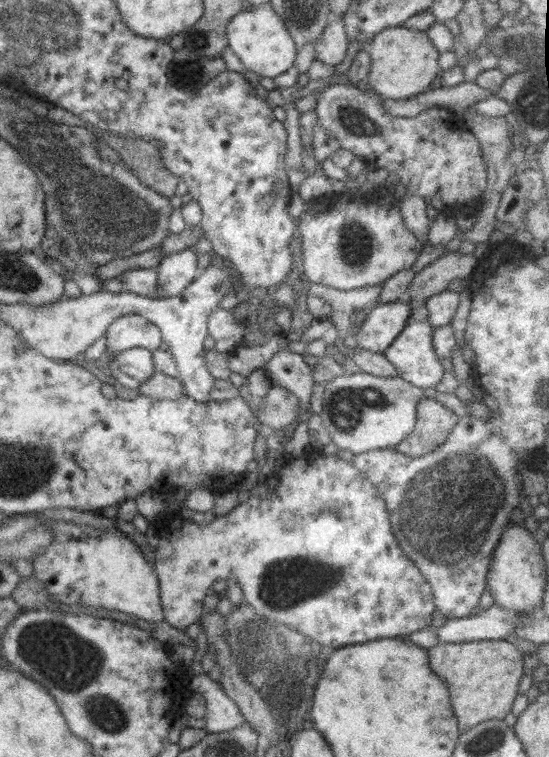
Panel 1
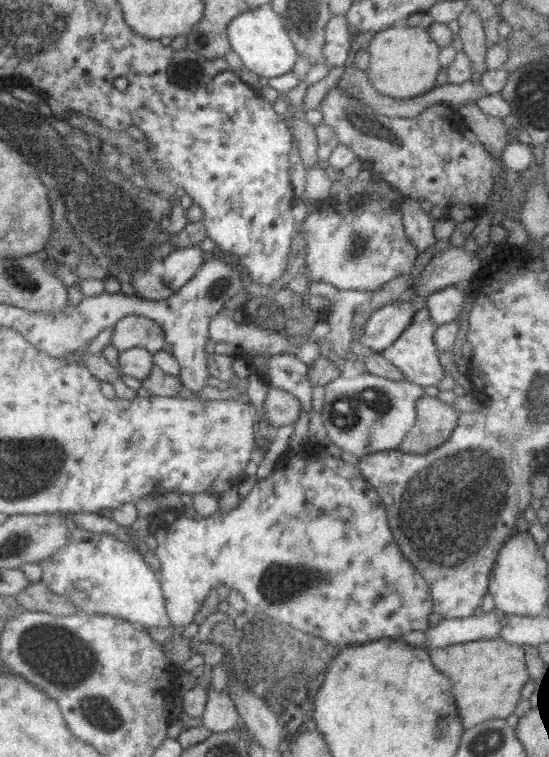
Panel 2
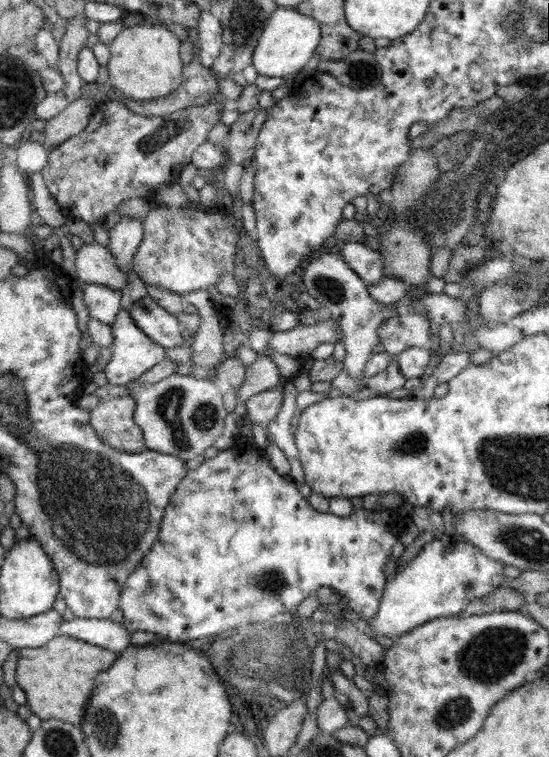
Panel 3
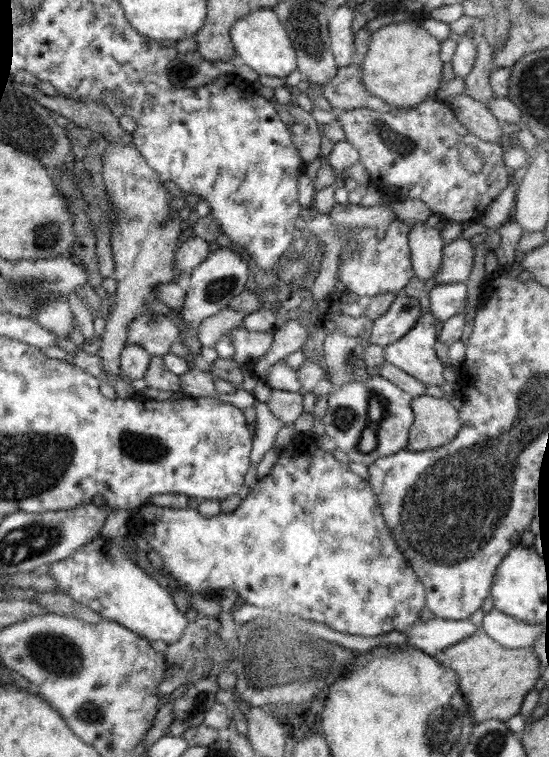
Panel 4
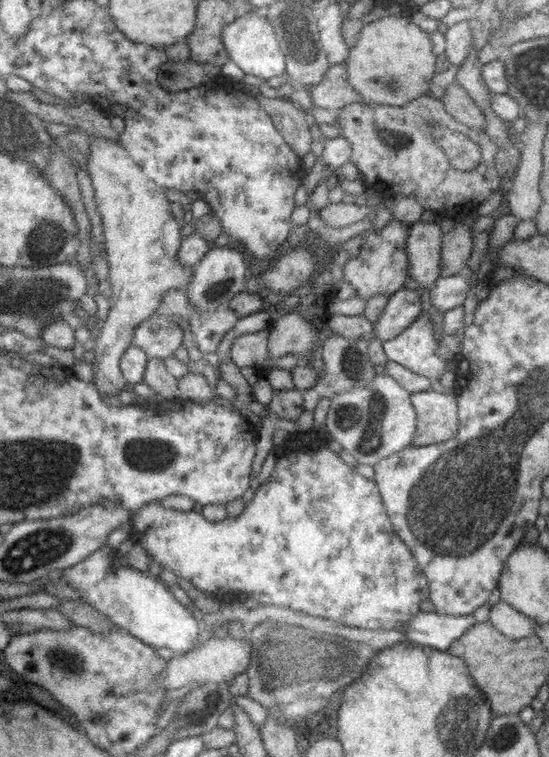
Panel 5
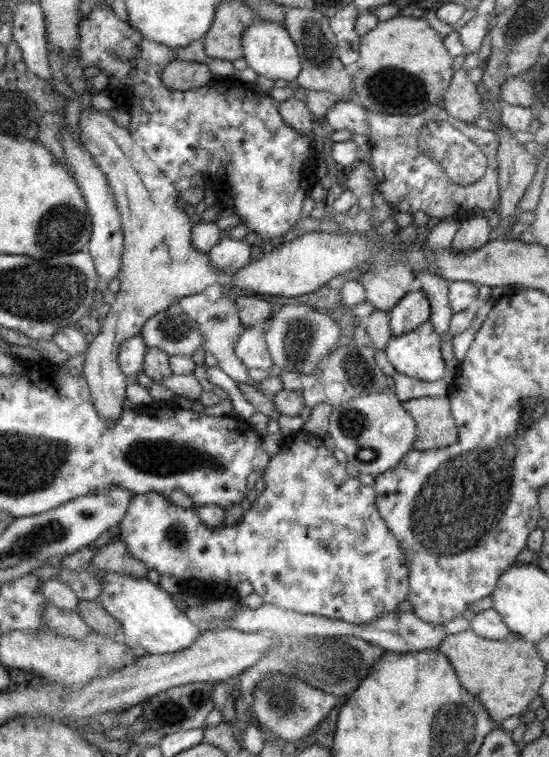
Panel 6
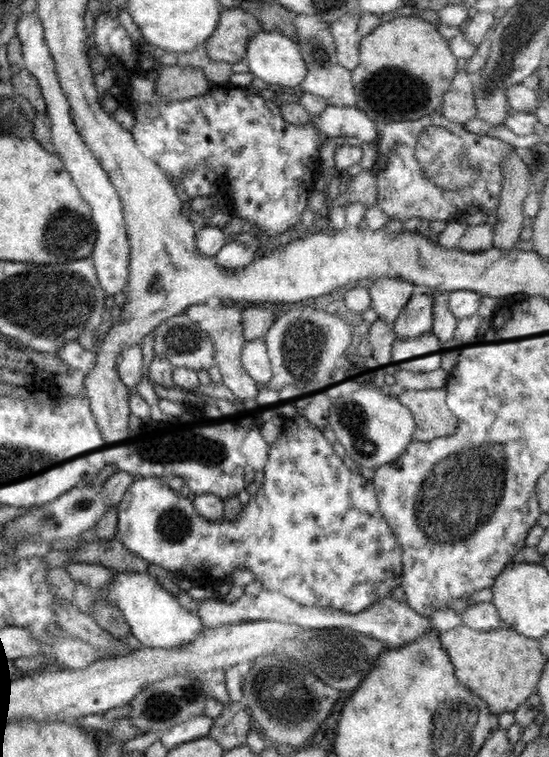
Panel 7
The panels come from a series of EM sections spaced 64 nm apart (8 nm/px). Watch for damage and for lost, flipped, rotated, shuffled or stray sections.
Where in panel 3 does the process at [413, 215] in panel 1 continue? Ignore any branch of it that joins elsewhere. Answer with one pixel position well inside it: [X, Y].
[124, 238]

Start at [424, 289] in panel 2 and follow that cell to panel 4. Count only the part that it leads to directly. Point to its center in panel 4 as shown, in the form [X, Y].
[458, 261]

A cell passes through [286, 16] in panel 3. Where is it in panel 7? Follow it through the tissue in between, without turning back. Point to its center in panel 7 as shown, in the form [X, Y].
[272, 56]

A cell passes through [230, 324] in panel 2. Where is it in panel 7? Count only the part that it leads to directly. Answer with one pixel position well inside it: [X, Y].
[255, 359]

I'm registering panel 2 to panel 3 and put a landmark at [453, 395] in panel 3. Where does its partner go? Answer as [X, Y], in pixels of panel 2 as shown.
[95, 395]

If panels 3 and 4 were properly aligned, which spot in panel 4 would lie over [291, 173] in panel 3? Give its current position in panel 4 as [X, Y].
[257, 173]

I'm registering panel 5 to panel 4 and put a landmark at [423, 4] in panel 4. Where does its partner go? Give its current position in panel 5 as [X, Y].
[410, 0]

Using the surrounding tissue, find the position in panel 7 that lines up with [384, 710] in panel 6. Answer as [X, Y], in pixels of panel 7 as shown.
[382, 704]

